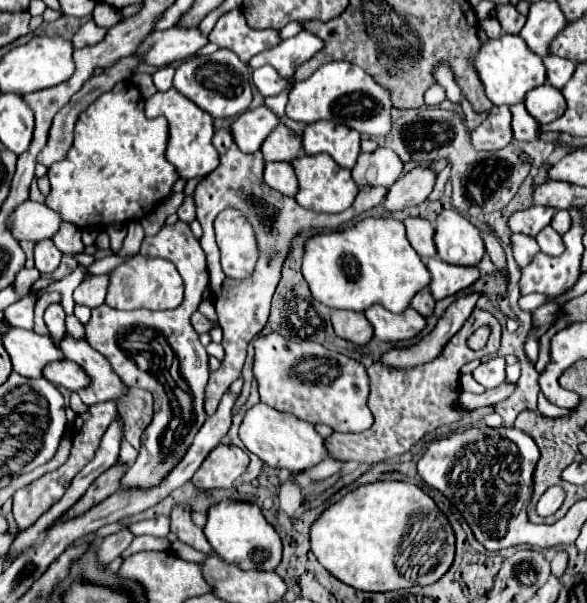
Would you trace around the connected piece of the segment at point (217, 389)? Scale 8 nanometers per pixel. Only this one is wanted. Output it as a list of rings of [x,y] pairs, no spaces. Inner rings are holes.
[[[217,130],[213,136],[213,144],[221,156],[221,164],[215,168],[215,172],[207,174],[203,182],[195,188],[195,204],[197,204],[197,220],[203,226],[203,236],[201,236],[201,246],[207,254],[207,268],[209,268],[209,290],[213,292],[215,300],[215,310],[219,316],[219,326],[223,328],[223,340],[221,346],[225,350],[225,356],[221,360],[221,368],[211,372],[207,388],[205,388],[205,412],[207,416],[213,416],[221,396],[229,390],[229,386],[241,376],[245,354],[247,354],[247,344],[265,328],[269,310],[271,310],[271,298],[273,292],[281,280],[281,268],[283,262],[287,260],[287,254],[291,252],[291,242],[297,234],[303,230],[335,230],[343,226],[345,222],[353,220],[355,216],[363,214],[369,208],[375,208],[383,202],[383,196],[387,194],[385,188],[361,188],[357,194],[357,200],[353,206],[345,212],[339,214],[319,214],[311,212],[307,208],[301,208],[295,198],[289,198],[273,188],[269,188],[263,180],[263,170],[265,170],[265,160],[263,152],[257,150],[253,154],[245,154],[239,150],[239,146],[233,140],[231,130]],[[235,208],[239,210],[247,222],[253,226],[257,232],[257,250],[259,258],[255,264],[253,274],[247,280],[231,280],[219,270],[219,248],[215,248],[215,234],[213,234],[213,220],[217,218],[219,212]]]

